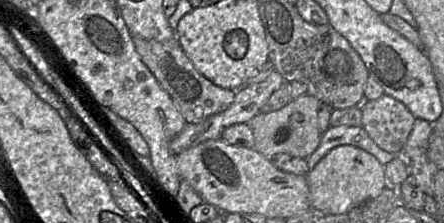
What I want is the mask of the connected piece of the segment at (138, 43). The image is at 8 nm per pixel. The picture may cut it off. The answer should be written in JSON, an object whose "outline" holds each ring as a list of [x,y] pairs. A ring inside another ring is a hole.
{"outline":[[[176,36],[165,41],[132,38],[141,60],[169,94],[186,123],[200,123],[207,117],[226,110],[232,104],[236,90],[221,88],[200,74],[184,53]]]}

